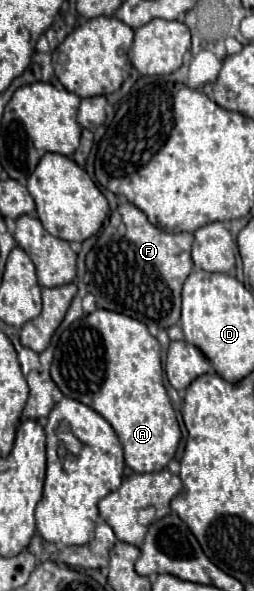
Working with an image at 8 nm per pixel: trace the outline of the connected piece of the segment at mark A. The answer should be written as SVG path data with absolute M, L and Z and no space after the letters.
M95 310L73 322L55 348L51 378L59 390L95 412L115 430L133 472L159 472L175 456L181 430L163 386L161 346L145 324L125 314Z

